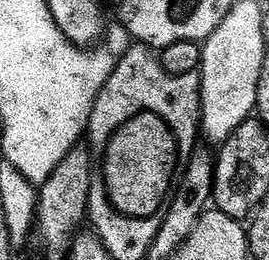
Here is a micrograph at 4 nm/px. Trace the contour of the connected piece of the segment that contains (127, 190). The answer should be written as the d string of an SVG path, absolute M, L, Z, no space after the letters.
M149 111L134 114L112 135L103 151L105 162L101 177L116 213L128 218L150 219L169 186L171 164L175 162L176 144L170 127Z

